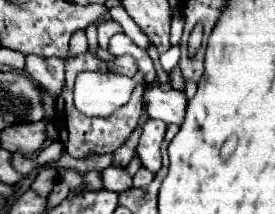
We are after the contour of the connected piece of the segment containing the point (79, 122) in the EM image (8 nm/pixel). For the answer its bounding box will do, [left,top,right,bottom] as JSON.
[54,53,144,159]

